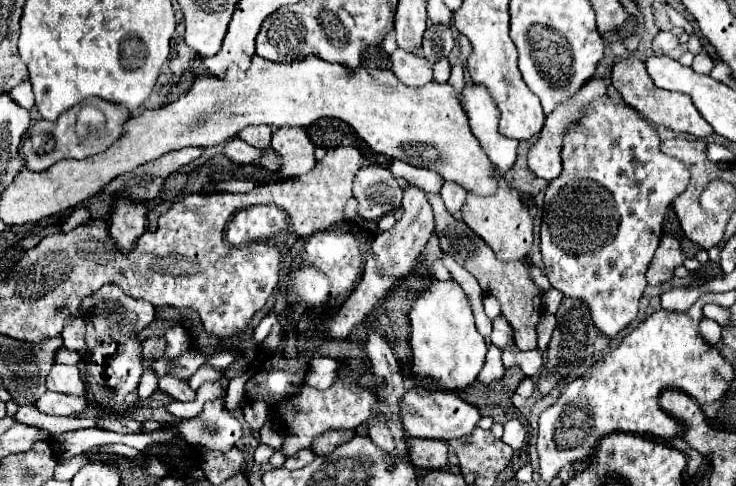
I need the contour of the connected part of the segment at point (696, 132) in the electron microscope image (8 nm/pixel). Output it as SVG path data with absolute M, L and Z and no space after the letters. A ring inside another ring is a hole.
M624 58L620 62L614 64L612 68L612 86L620 92L622 100L634 108L636 112L640 112L646 120L654 122L654 124L662 124L674 132L686 132L692 134L696 138L706 138L710 134L714 134L712 126L700 116L700 112L696 110L696 106L692 104L692 100L680 92L668 92L662 88L656 88L652 84L652 80L648 78L646 66L642 64L642 60L636 58Z

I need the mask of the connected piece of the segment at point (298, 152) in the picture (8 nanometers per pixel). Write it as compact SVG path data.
M278 128L272 134L272 148L282 156L282 176L294 178L306 174L316 164L314 144L304 128Z

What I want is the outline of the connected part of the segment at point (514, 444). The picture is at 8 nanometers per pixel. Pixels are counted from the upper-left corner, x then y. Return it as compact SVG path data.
M514 418L514 420L510 420L510 422L504 424L504 436L502 436L502 440L510 448L514 448L514 450L520 450L526 444L528 434L526 434L526 428L520 424L520 420Z

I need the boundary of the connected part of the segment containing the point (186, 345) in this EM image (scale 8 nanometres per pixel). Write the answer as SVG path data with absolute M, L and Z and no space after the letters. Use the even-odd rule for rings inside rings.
M174 326L174 328L166 330L164 338L166 338L166 342L168 342L166 358L170 358L170 360L178 358L180 354L184 354L186 350L190 350L190 346L192 346L192 340L190 340L188 332L186 332L182 326Z

